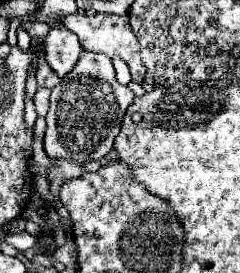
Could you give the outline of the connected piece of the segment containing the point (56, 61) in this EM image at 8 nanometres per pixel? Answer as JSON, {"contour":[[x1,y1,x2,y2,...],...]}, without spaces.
{"contour":[[62,24,54,26,48,32,48,36,44,38,44,48,44,60,60,78,64,78,76,66,76,60,82,52,78,36,66,30]]}

